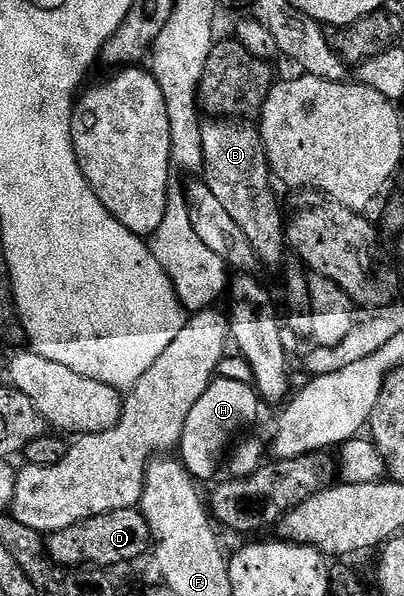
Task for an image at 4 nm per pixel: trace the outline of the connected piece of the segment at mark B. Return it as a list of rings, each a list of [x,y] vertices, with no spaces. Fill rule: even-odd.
[[[213,117],[202,122],[201,132],[205,162],[203,182],[227,208],[227,214],[234,219],[235,225],[243,229],[247,241],[251,241],[251,249],[255,249],[258,260],[262,264],[280,264],[286,258],[285,251],[287,255],[287,219],[283,214],[283,207],[277,204],[276,193],[273,192],[275,179],[269,169],[269,158],[261,140],[260,130],[245,121]]]

